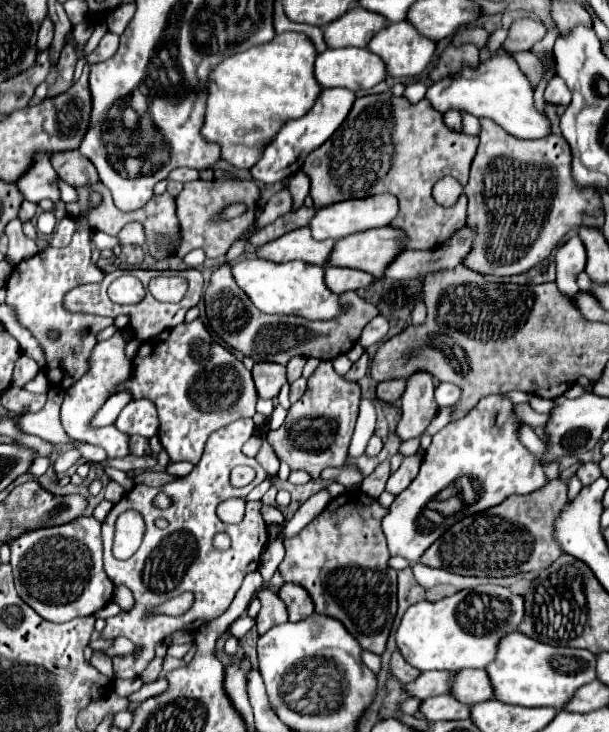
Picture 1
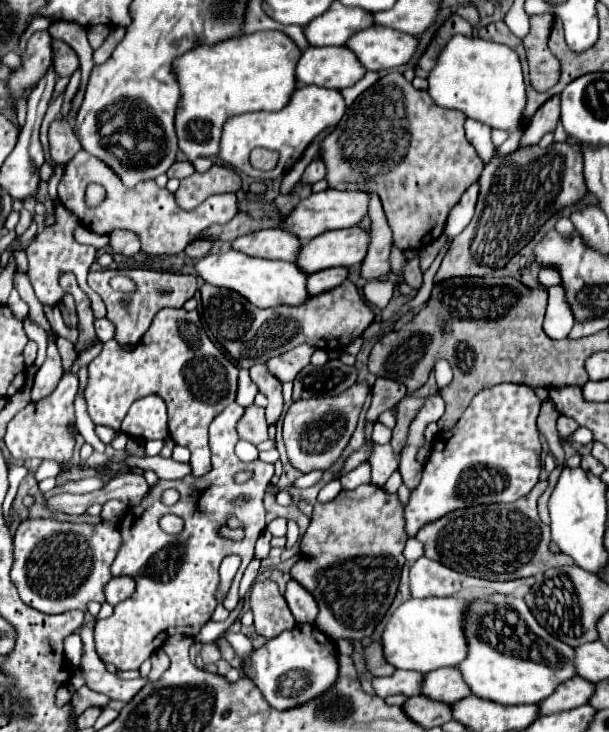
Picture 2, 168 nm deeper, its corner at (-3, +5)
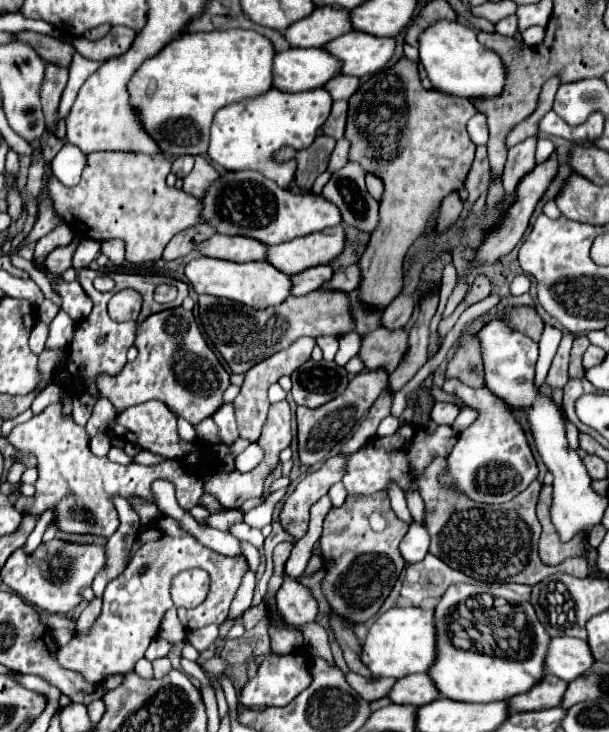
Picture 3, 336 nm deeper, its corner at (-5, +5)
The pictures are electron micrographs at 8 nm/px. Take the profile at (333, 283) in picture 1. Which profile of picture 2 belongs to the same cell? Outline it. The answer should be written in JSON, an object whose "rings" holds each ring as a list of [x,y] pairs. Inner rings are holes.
{"rings":[[[327,268],[327,270],[319,270],[315,274],[309,276],[307,280],[307,290],[309,294],[317,296],[325,290],[333,290],[337,286],[341,286],[341,282],[345,282],[349,276],[347,268]]]}

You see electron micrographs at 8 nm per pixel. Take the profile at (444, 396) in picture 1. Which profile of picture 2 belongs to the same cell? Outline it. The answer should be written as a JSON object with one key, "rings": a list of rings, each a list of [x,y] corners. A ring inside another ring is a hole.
{"rings":[[[437,362],[437,366],[435,366],[435,378],[437,378],[437,386],[439,388],[445,388],[445,386],[449,386],[449,382],[453,380],[453,374],[451,374],[451,368],[449,368],[449,364],[447,362]]]}

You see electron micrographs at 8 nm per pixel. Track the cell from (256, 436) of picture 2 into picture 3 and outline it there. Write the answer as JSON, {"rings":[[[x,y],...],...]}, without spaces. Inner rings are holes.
{"rings":[[[297,338],[287,350],[281,350],[281,352],[273,354],[271,358],[265,358],[263,362],[255,364],[251,370],[247,370],[245,380],[243,380],[243,386],[241,386],[241,392],[239,392],[239,396],[233,400],[235,418],[237,418],[237,428],[239,428],[239,436],[241,436],[241,438],[247,438],[247,440],[251,440],[251,442],[257,442],[255,438],[259,438],[261,428],[263,428],[263,422],[265,422],[265,418],[267,418],[267,410],[269,410],[267,388],[269,388],[273,382],[277,382],[281,376],[293,374],[303,362],[307,362],[309,356],[311,356],[313,346],[315,346],[315,338]]]}

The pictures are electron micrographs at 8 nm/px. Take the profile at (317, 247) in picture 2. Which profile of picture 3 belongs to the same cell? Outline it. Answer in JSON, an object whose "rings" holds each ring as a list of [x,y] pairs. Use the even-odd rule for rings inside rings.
{"rings":[[[331,226],[303,238],[293,238],[291,242],[269,246],[265,260],[285,274],[299,274],[305,268],[331,262],[341,254],[343,244],[345,232],[341,226]]]}

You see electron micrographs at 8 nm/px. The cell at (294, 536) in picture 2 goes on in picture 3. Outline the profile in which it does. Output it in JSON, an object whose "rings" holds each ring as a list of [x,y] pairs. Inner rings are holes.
{"rings":[[[285,576],[277,592],[277,612],[287,624],[307,624],[317,618],[317,602],[301,582]]]}

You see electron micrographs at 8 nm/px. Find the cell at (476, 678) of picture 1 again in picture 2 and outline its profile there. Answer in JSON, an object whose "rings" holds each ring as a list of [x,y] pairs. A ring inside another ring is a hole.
{"rings":[[[449,666],[449,668],[439,668],[439,670],[425,674],[421,694],[429,696],[433,700],[453,704],[453,702],[459,702],[461,698],[469,696],[471,690],[469,690],[469,686],[465,686],[465,680],[461,678],[461,670],[457,670],[455,666],[453,668]]]}

